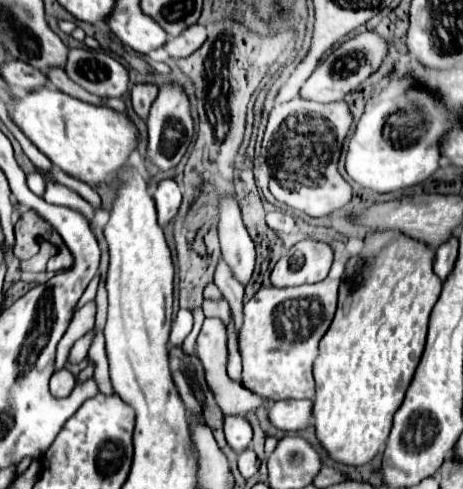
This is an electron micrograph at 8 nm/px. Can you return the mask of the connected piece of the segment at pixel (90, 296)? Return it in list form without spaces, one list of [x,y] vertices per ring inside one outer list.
[[[98,273],[95,277],[91,280],[90,284],[86,288],[84,294],[80,298],[80,302],[78,302],[78,306],[76,308],[80,308],[80,306],[84,306],[86,302],[94,300],[97,294],[97,289],[100,281],[100,274]]]

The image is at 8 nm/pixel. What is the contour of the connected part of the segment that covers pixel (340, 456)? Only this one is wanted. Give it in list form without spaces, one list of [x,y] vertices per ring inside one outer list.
[[[374,232],[364,240],[362,254],[348,260],[340,284],[336,316],[320,340],[320,356],[314,362],[316,396],[312,418],[316,438],[326,454],[344,466],[364,466],[384,450],[392,428],[392,416],[400,408],[404,394],[420,364],[426,344],[430,312],[440,296],[442,280],[434,274],[434,252],[400,232]]]

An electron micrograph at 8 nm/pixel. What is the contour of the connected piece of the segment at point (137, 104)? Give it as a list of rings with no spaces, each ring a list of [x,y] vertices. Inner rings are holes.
[[[136,84],[136,86],[132,86],[130,94],[132,94],[134,112],[136,112],[142,120],[146,120],[152,102],[154,102],[156,96],[158,96],[158,88],[152,86],[152,84]]]

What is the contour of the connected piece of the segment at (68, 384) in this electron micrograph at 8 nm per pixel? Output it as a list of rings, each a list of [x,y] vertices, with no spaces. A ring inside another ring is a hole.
[[[60,370],[60,372],[54,372],[52,378],[50,378],[50,392],[54,398],[66,398],[70,396],[70,392],[74,390],[76,386],[76,378],[70,370]]]

